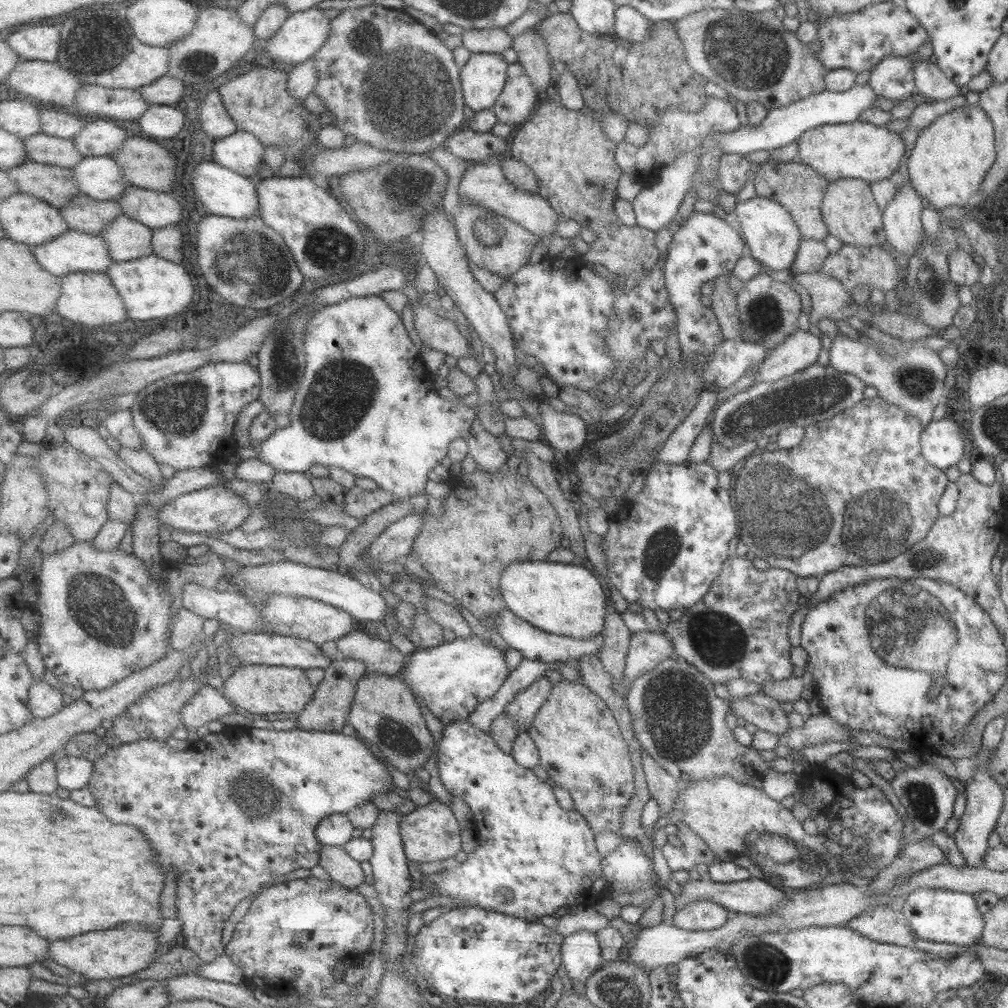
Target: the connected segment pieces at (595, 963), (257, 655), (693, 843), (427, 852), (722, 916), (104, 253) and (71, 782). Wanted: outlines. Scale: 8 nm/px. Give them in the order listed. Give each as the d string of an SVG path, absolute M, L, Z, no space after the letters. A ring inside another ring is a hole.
M587 930L568 935L563 953L565 954L563 964L570 978L578 982L587 982L605 963L598 936Z
M254 631L250 634L240 632L240 634L235 634L235 637L229 640L229 644L232 655L239 657L244 665L259 664L298 667L306 670L310 670L310 668L323 668L326 670L334 662L332 658L328 657L328 654L324 653L322 646L316 644L316 642L276 633L268 634L267 632L257 633Z
M684 823L676 824L678 840L682 846L664 845L661 848L670 870L690 870L697 864L711 865L717 857L712 849L690 827Z
M434 799L431 803L415 808L403 819L403 837L406 843L407 856L420 863L432 863L448 858L457 858L464 848L462 824L450 805Z
M699 900L677 908L673 924L686 930L710 930L722 926L729 915L730 912L723 906L708 900Z
M73 229L60 238L44 245L34 246L34 253L37 259L56 276L70 276L79 272L100 272L108 273L117 263L112 256L112 250L108 240L102 235L92 235L81 230Z
M66 755L57 764L61 787L71 792L90 785L96 772L96 761L89 758Z

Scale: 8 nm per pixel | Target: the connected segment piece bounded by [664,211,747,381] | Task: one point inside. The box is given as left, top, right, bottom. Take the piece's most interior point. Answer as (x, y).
(705, 246)

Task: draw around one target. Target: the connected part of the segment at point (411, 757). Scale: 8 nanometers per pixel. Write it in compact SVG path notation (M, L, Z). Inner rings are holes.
M369 672L360 681L353 712L348 719L364 738L382 750L395 767L409 774L424 768L436 750L434 734L428 728L416 695L411 684L402 676Z

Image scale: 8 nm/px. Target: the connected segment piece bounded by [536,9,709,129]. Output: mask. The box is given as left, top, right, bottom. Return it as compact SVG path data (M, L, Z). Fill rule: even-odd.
M556 9L536 29L548 41L553 58L566 63L576 76L582 91L582 103L596 116L614 113L626 116L630 123L654 129L668 109L699 112L707 104L704 87L709 80L694 72L687 63L685 46L677 34L675 21L652 24L649 37L637 43L617 37L614 32L582 31L571 12Z

